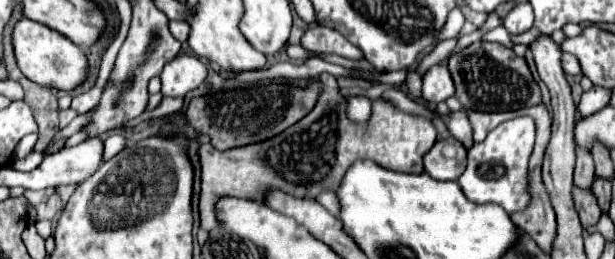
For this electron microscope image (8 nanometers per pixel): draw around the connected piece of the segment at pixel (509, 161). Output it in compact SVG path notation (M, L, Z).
M516 117L500 123L482 143L474 143L468 149L468 167L458 179L464 195L474 203L496 203L510 215L526 207L526 203L530 203L526 169L534 145L534 135L534 121L530 117Z

